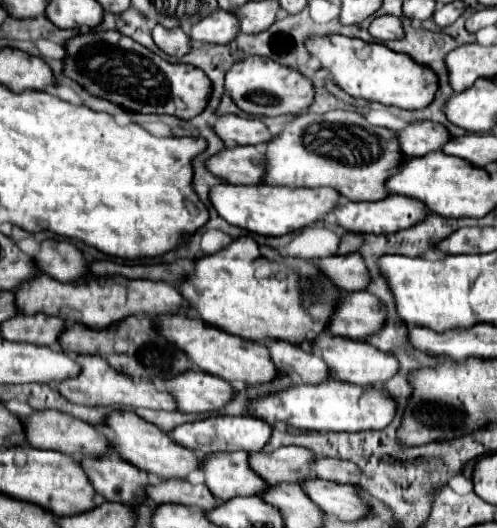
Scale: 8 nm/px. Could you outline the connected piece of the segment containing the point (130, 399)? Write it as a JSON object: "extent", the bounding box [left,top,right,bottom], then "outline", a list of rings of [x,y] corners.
{"extent":[57,356,175,410],"outline":[[[75,356],[77,364],[81,366],[81,372],[75,378],[67,378],[57,384],[57,390],[61,396],[75,404],[85,406],[129,406],[129,408],[153,408],[153,410],[175,410],[175,404],[171,402],[171,394],[159,390],[153,382],[133,382],[129,376],[119,374],[117,370],[111,370],[107,362],[99,356]]]}

